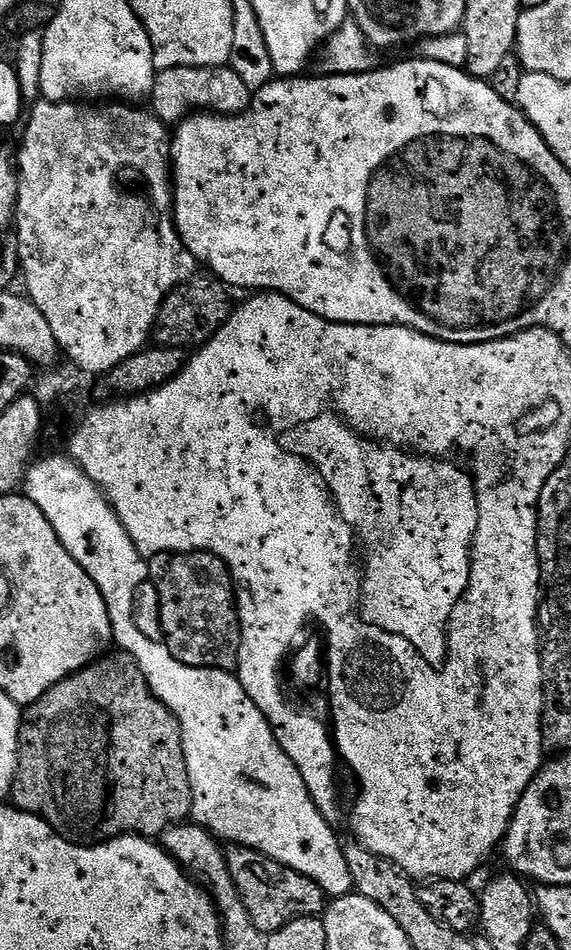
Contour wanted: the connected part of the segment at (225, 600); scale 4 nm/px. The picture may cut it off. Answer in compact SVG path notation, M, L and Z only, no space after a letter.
M159 552L157 556L153 556L147 561L147 565L148 580L154 586L154 590L158 592L158 602L160 603L160 610L162 612L162 630L164 631L162 643L168 647L170 654L174 654L174 658L178 658L178 662L182 662L186 666L232 672L240 662L240 613L236 610L236 597L233 585L230 583L228 567L214 554L210 554L209 552Z

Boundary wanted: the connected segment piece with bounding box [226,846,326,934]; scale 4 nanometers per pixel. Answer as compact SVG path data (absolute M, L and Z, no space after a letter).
M232 846L227 849L226 855L230 878L234 878L234 886L238 886L238 894L242 894L242 902L260 932L277 932L282 930L282 926L298 918L323 917L326 907L325 885L298 874L298 870L283 868L278 861L254 851L253 848Z

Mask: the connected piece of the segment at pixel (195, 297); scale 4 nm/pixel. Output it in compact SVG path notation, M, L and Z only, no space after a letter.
M197 274L183 280L177 288L162 302L156 315L156 325L152 327L151 339L157 340L164 350L169 348L191 349L191 344L203 346L220 329L234 307L233 301L228 301L229 289L223 280L216 279L211 274Z

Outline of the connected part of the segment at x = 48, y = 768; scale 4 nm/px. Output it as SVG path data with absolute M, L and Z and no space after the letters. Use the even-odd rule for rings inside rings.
M116 650L105 654L89 664L81 672L75 672L62 682L58 682L38 702L27 705L23 713L23 724L20 732L20 760L17 762L17 774L13 780L10 800L22 812L29 812L42 818L62 838L71 844L105 844L107 840L117 840L120 836L143 836L159 838L163 832L175 829L192 815L192 791L190 778L186 770L186 758L182 746L182 730L174 713L168 711L166 705L152 693L142 670L134 662L130 654Z

